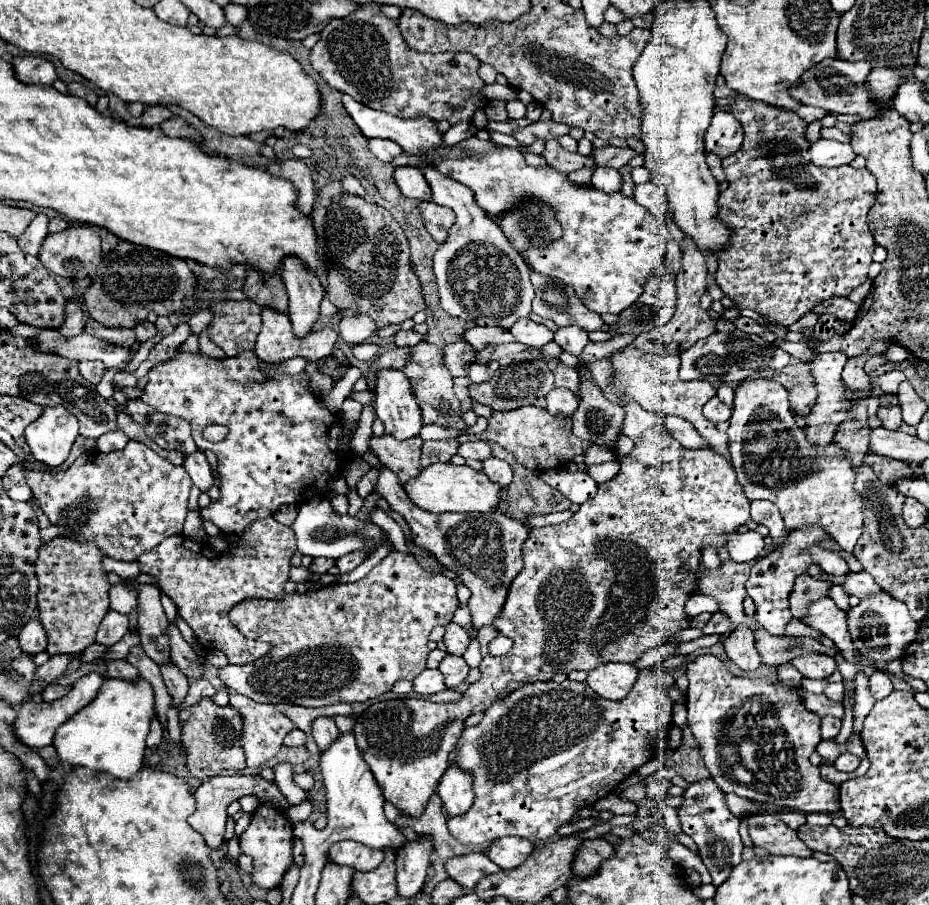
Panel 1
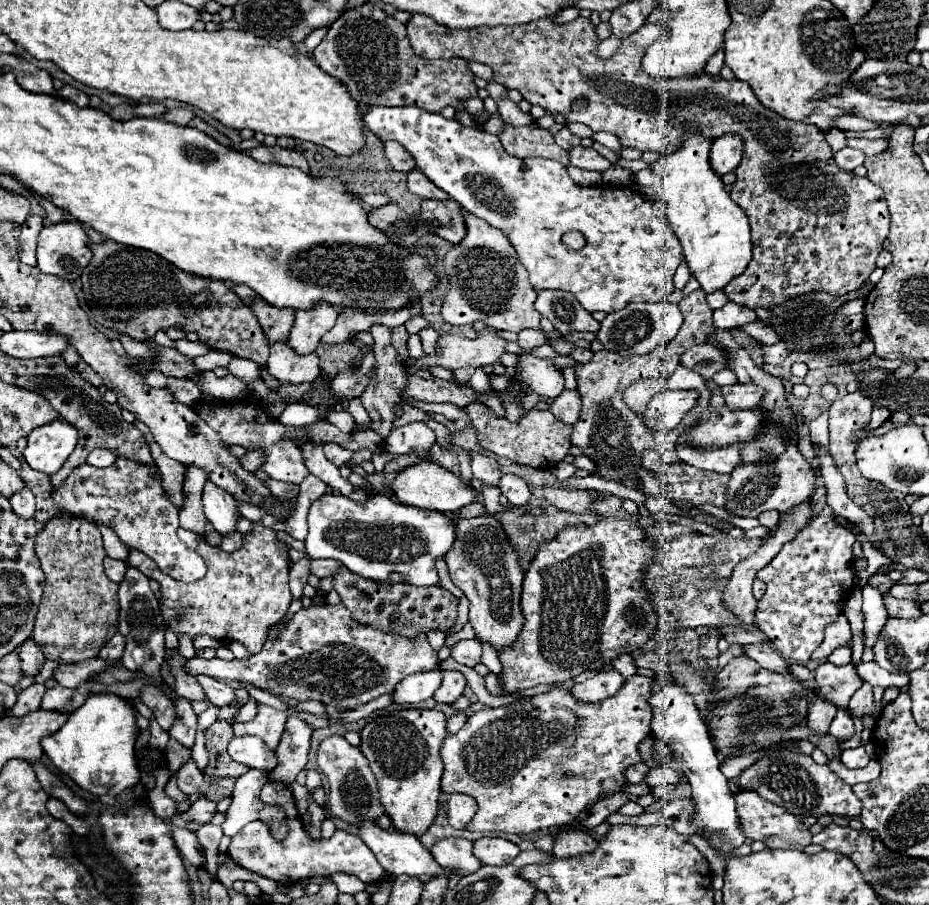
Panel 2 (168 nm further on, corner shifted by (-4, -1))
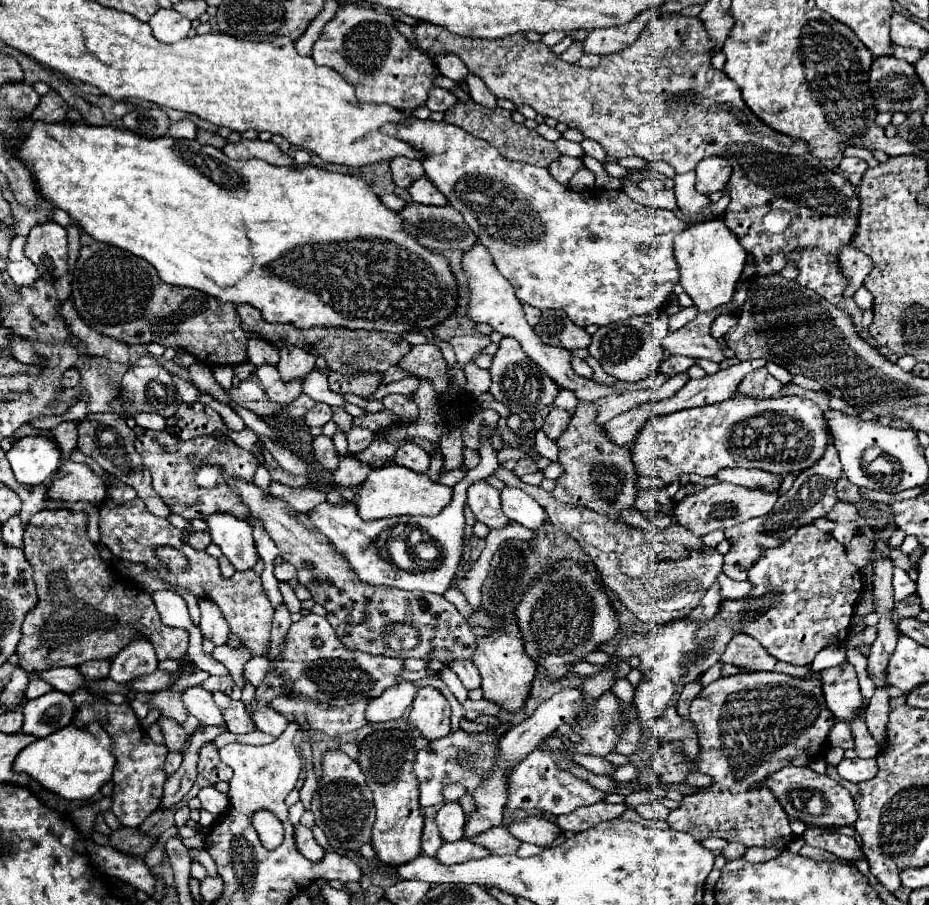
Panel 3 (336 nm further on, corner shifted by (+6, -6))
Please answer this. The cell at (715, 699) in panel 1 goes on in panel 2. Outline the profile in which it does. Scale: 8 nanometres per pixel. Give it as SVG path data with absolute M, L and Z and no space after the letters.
M781 750L773 756L765 756L757 760L753 766L743 770L737 780L739 786L747 786L761 794L761 798L775 802L787 808L795 816L845 816L859 818L861 800L851 792L851 786L845 784L829 766L815 764L811 756L803 756L797 752Z

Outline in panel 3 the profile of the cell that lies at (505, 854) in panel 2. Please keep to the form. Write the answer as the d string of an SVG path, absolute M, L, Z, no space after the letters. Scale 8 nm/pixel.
M459 839L459 841L451 841L445 843L441 847L441 851L437 851L437 861L445 863L445 865L453 865L453 863L465 863L471 859L483 859L493 855L487 847L477 845L469 839Z

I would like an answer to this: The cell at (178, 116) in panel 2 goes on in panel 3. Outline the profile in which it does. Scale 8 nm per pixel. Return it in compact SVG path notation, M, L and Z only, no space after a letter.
M181 119L181 121L175 121L169 125L169 131L167 135L175 137L175 139L193 139L197 133L197 127L191 119Z

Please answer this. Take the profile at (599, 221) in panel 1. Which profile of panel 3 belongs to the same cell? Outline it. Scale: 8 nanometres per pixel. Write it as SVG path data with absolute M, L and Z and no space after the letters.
M403 113L401 123L385 123L381 131L397 135L423 155L421 165L427 179L447 197L449 205L465 217L465 223L489 249L497 269L513 285L521 303L537 309L563 309L569 319L581 327L601 327L633 315L661 311L673 285L679 281L673 257L673 235L681 231L685 223L673 211L635 203L621 189L571 191L567 185L557 183L547 169L509 161L487 141L443 121L437 123Z

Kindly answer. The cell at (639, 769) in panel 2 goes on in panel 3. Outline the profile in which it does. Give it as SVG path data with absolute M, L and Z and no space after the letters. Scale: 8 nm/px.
M593 755L577 757L577 763L579 763L581 767L585 767L587 771L595 773L595 775L611 775L611 773L617 769L617 765L609 763L607 759L603 759L603 757L593 757Z

